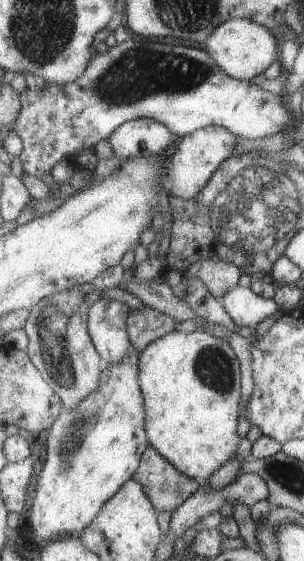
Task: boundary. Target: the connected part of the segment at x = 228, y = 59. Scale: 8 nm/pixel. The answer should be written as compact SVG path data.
M248 18L230 19L221 24L210 40L204 45L208 54L216 60L216 64L234 78L243 81L256 81L262 77L262 72L279 59L279 39L272 30L260 22Z

